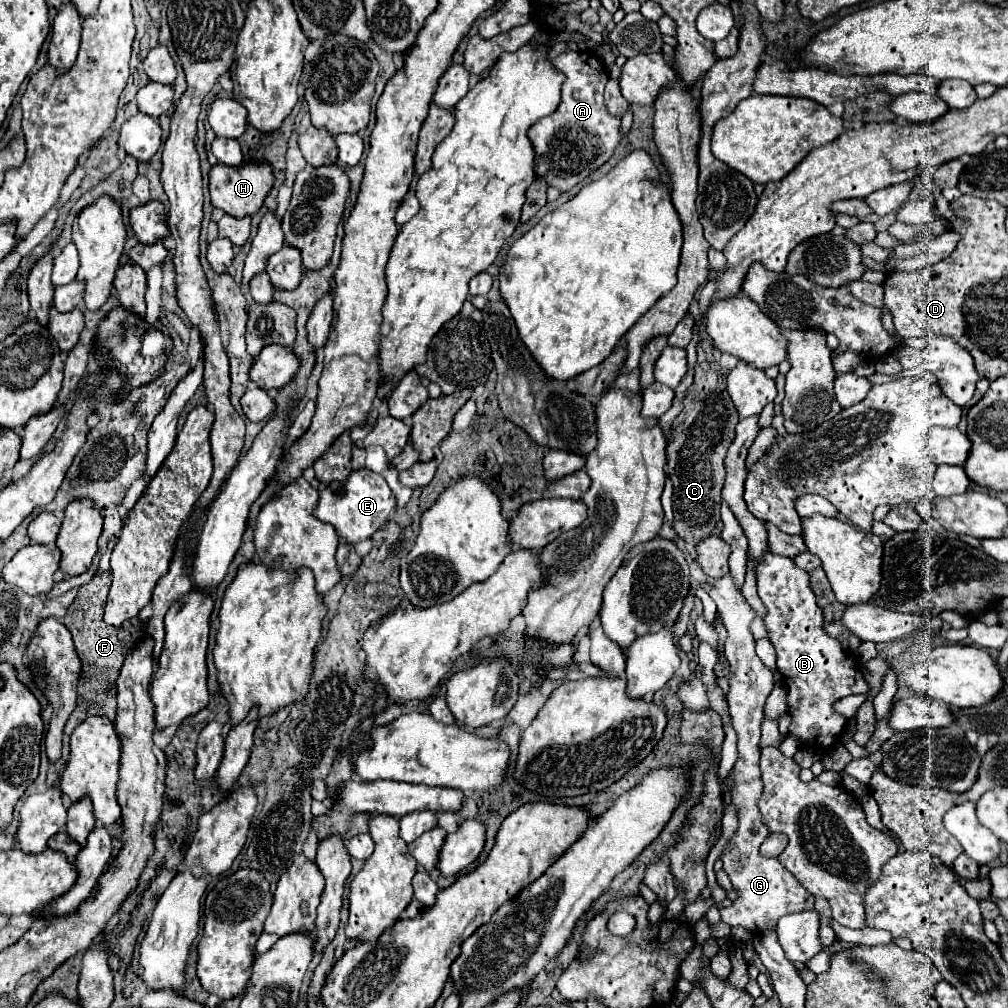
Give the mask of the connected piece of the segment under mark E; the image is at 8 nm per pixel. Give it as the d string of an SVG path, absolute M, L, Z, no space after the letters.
M367 467L353 471L345 483L333 481L329 485L321 485L319 495L321 499L315 509L315 517L331 523L339 537L347 543L357 543L371 537L381 525L385 525L385 521L389 521L389 515L397 505L397 499L385 479Z

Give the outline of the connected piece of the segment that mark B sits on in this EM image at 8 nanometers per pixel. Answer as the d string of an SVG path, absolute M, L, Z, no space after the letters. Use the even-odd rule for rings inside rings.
M765 551L765 559L757 565L757 591L767 607L765 621L769 639L775 645L777 667L789 691L787 703L793 719L789 733L803 739L801 745L805 747L827 749L845 727L845 719L833 711L833 703L847 695L866 694L869 687L841 643L825 633L823 615L817 607L807 571L801 571L789 557Z

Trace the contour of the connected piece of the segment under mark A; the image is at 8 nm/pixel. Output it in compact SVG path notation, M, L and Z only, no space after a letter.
M591 49L565 51L563 55L553 59L553 65L567 77L561 91L561 107L553 115L539 119L529 129L529 139L537 151L535 173L539 177L545 177L547 185L569 191L613 155L617 143L621 141L621 119L611 117L605 109L603 91L609 75L605 63L597 53L593 53Z

